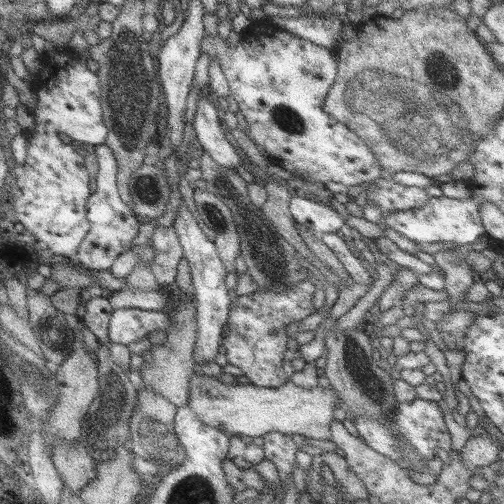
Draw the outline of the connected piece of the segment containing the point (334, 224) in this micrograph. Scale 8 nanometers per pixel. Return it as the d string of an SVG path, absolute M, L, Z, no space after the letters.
M297 195L289 199L287 211L295 223L306 226L315 236L335 233L344 224L340 214L333 211L332 207Z

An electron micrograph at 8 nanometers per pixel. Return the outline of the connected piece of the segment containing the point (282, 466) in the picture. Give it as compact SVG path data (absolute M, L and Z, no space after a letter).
M269 432L262 436L261 446L264 459L270 460L277 469L281 483L279 486L284 490L286 482L291 479L291 468L295 465L294 454L298 446L291 441L289 435Z

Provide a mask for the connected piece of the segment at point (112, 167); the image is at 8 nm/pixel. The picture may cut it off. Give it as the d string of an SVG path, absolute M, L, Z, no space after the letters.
M94 145L95 160L97 161L97 174L95 179L96 189L87 197L86 219L88 220L88 231L85 238L77 247L75 260L80 266L92 271L101 271L107 274L113 260L127 252L131 247L131 240L138 234L139 222L133 216L133 212L121 202L116 187L117 163L112 150L103 145Z

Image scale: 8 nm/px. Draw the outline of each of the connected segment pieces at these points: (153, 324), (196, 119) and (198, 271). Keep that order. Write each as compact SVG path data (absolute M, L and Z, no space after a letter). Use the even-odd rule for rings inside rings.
M138 308L112 309L107 322L107 336L112 343L127 345L147 338L157 330L165 334L171 327L165 315L164 312Z
M199 93L197 99L197 108L192 119L192 126L195 132L195 138L201 146L201 150L213 159L213 162L226 168L226 170L235 170L241 164L239 156L235 153L233 146L225 139L221 131L217 110L209 99Z
M184 203L179 205L177 219L172 226L178 238L182 257L187 260L189 274L191 275L191 288L193 288L194 309L195 309L195 340L193 345L194 366L214 362L220 344L222 344L221 329L227 323L229 304L231 296L224 284L227 272L223 263L217 255L214 242L207 239L201 228L197 225L195 218L191 215Z

